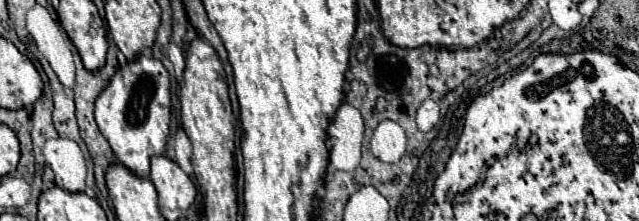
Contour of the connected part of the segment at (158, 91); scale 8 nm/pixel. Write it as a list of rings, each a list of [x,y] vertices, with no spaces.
[[[138,56],[126,68],[118,68],[110,86],[96,100],[96,122],[116,160],[132,174],[148,178],[150,158],[166,152],[170,132],[170,76],[162,62],[152,56]]]

